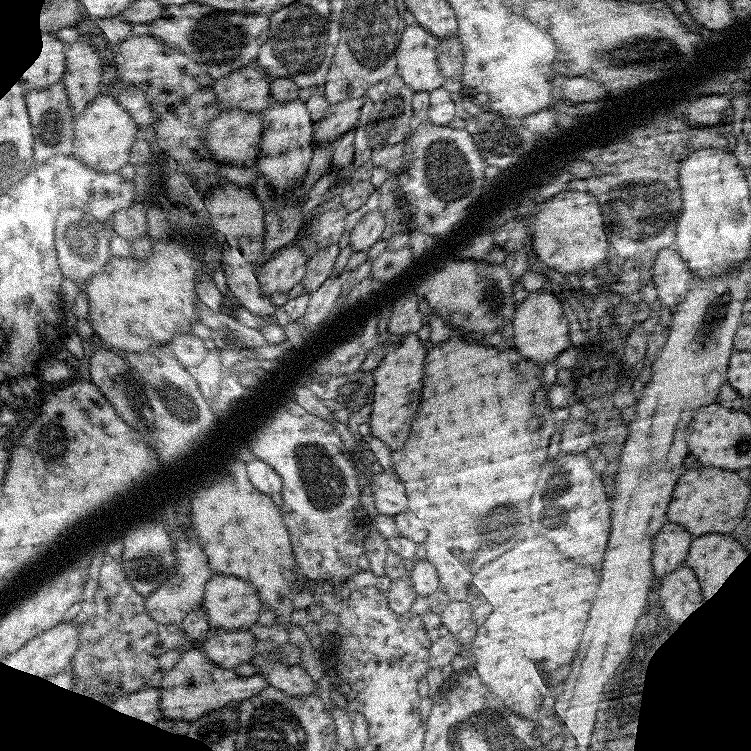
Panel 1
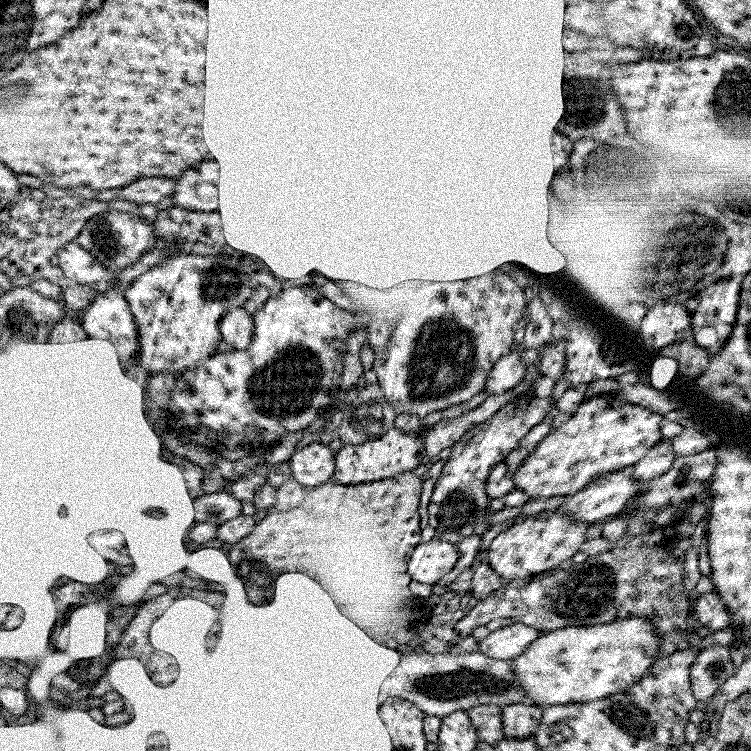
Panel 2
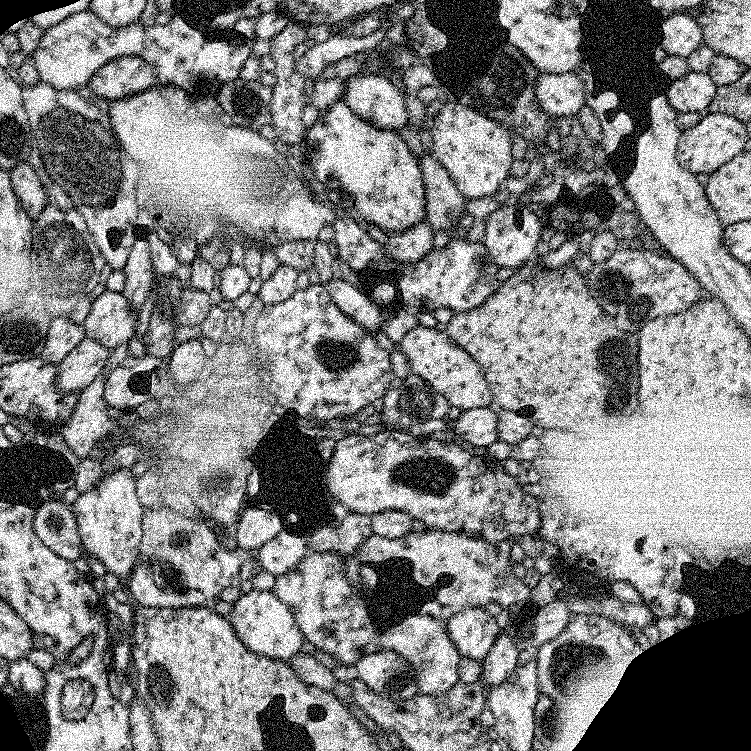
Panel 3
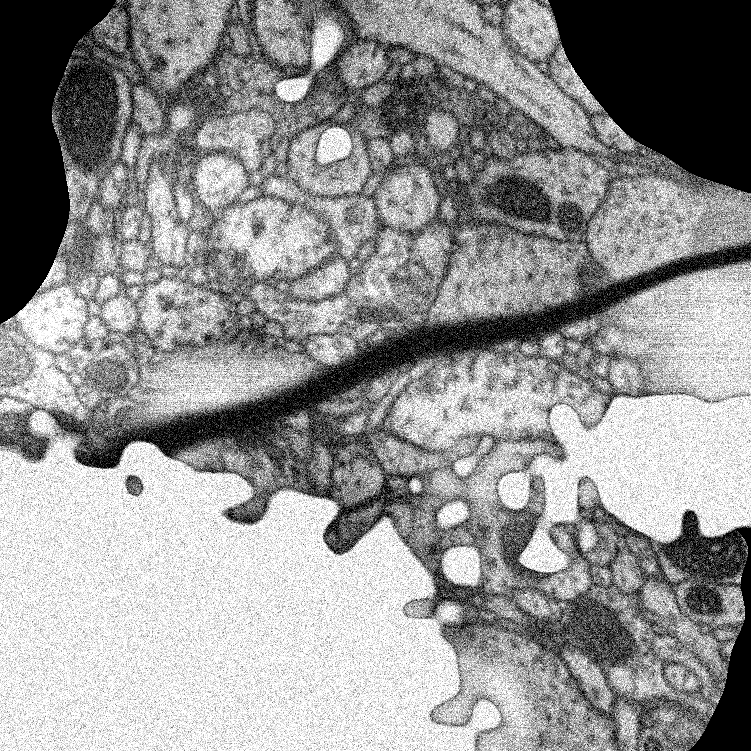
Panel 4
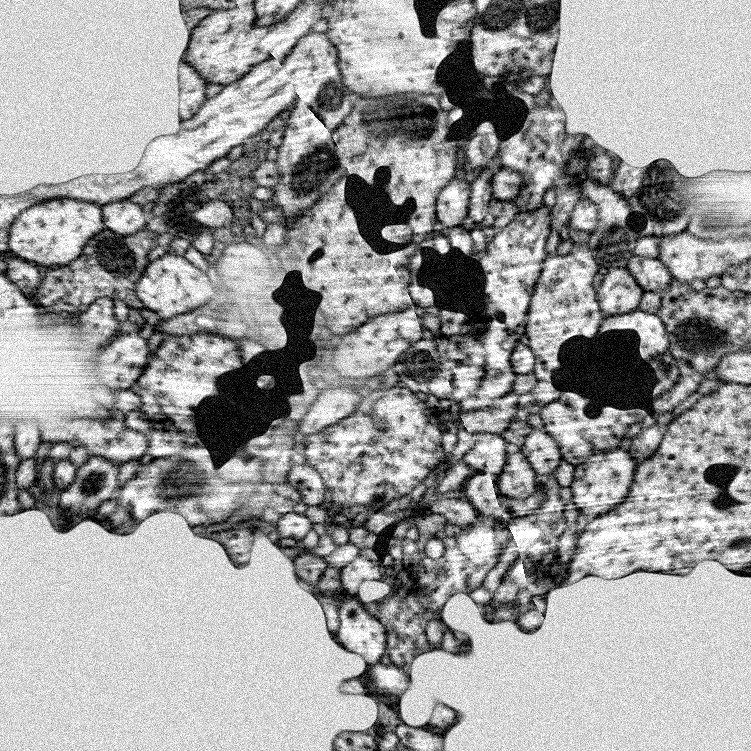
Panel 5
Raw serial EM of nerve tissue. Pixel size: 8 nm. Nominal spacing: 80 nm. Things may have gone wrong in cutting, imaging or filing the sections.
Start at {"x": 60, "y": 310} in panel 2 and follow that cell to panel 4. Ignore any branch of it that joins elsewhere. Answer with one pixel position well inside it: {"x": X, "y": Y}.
{"x": 658, "y": 598}

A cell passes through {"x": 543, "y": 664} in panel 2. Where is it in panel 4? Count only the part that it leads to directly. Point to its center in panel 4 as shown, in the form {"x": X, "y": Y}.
{"x": 298, "y": 27}

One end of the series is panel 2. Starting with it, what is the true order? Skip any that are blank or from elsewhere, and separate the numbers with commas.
2, 1, 3, 5, 4

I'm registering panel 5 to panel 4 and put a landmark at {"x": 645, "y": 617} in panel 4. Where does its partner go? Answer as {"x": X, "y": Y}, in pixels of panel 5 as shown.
{"x": 703, "y": 282}

